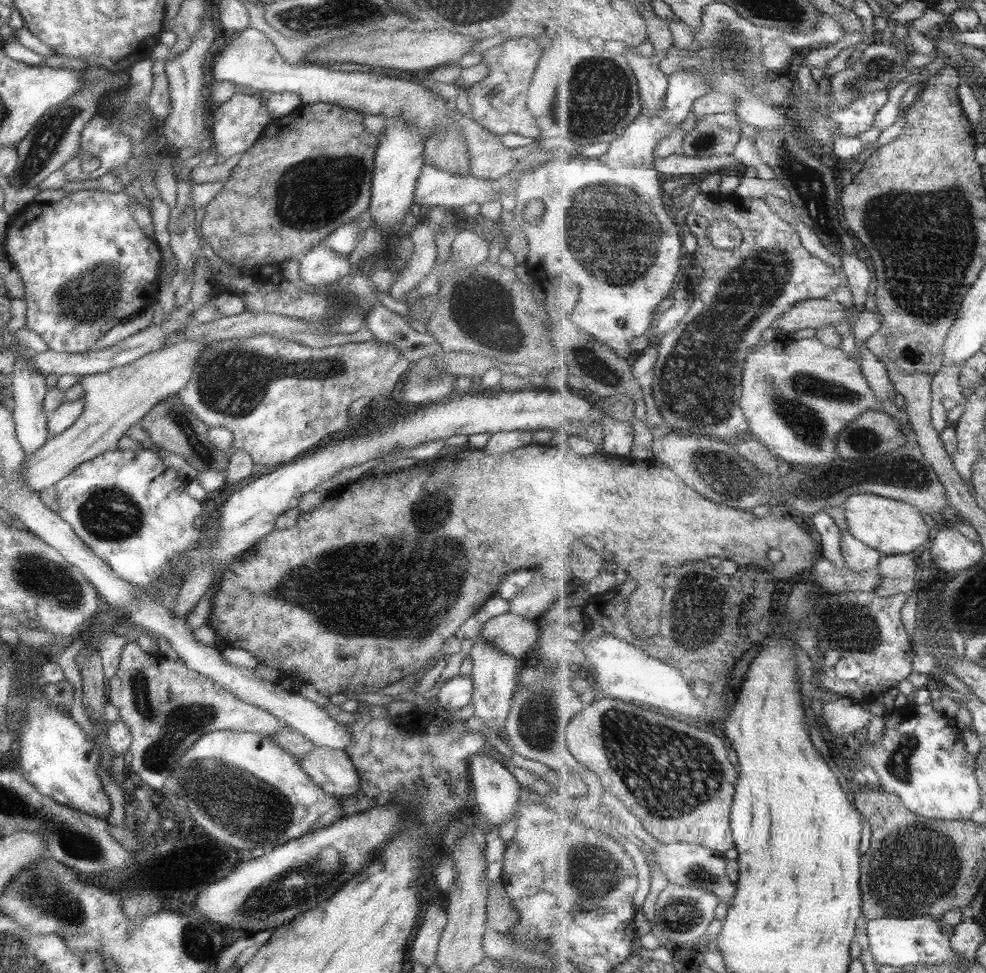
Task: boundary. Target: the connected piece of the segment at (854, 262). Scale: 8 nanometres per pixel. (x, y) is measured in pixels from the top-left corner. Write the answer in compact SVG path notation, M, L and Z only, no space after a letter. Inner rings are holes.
M855 254L839 255L843 264L843 269L848 276L850 291L853 294L853 302L858 307L867 308L873 302L869 297L869 286L873 284L873 274L871 268L867 266L867 260L857 258Z

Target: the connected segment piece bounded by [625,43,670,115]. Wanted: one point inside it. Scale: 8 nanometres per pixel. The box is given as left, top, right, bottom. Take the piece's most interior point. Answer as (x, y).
(653, 83)

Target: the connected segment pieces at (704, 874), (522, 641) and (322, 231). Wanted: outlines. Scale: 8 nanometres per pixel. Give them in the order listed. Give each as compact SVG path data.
M675 842L665 844L653 849L653 858L646 858L647 862L655 862L657 868L663 873L669 883L680 886L701 887L719 897L721 902L726 902L728 908L734 903L737 885L731 882L727 874L727 858L723 852L715 851L701 844L686 844Z
M503 614L487 620L475 639L481 637L517 660L524 660L536 648L538 627L534 620Z
M301 104L285 116L270 119L256 142L239 158L233 171L227 176L227 180L222 182L220 191L204 206L205 213L199 226L203 238L214 254L226 260L235 269L258 268L272 263L283 265L289 259L298 261L304 255L305 250L321 243L334 228L365 217L370 199L370 180L372 179L375 147L377 147L377 137L365 131L361 123L361 115L357 111L335 104Z

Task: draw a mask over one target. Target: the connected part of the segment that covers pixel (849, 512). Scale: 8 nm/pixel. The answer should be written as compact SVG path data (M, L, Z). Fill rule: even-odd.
M867 492L848 496L845 510L850 533L867 546L879 550L883 555L918 553L932 542L934 528L929 528L925 524L922 512L912 504Z

